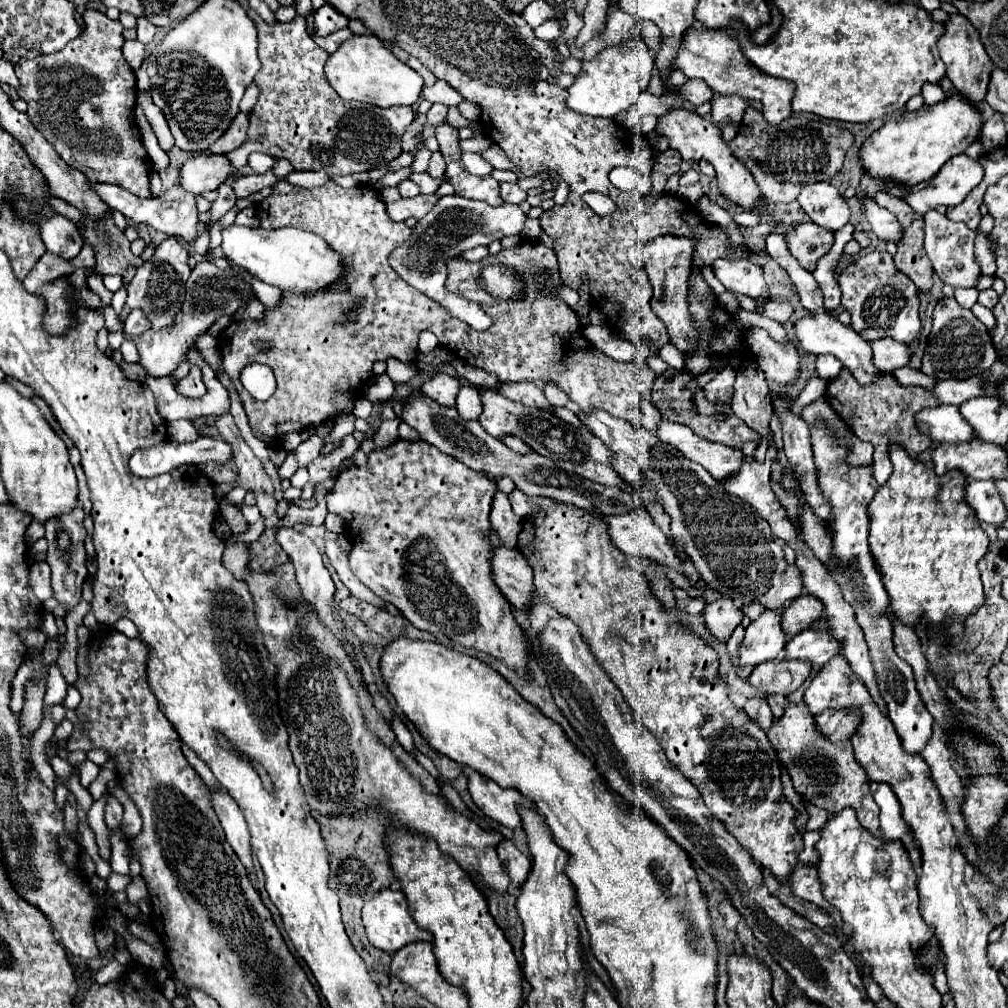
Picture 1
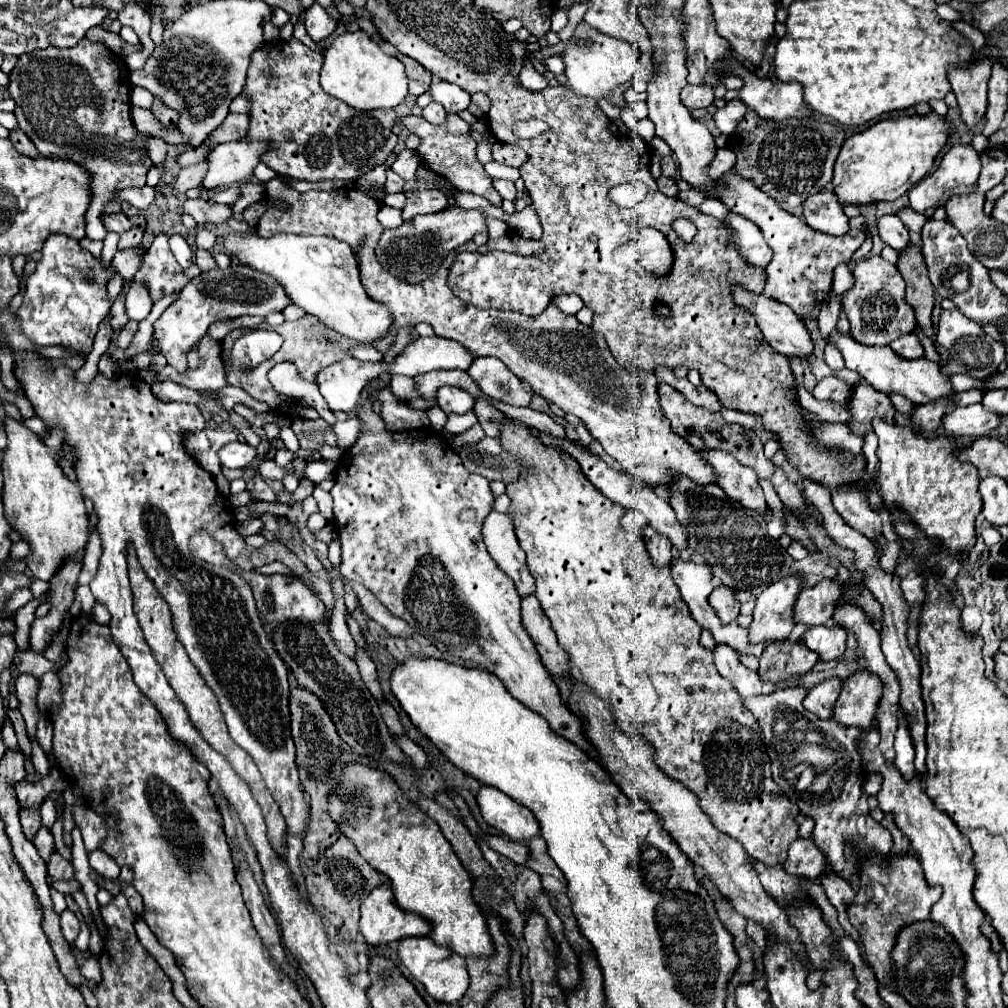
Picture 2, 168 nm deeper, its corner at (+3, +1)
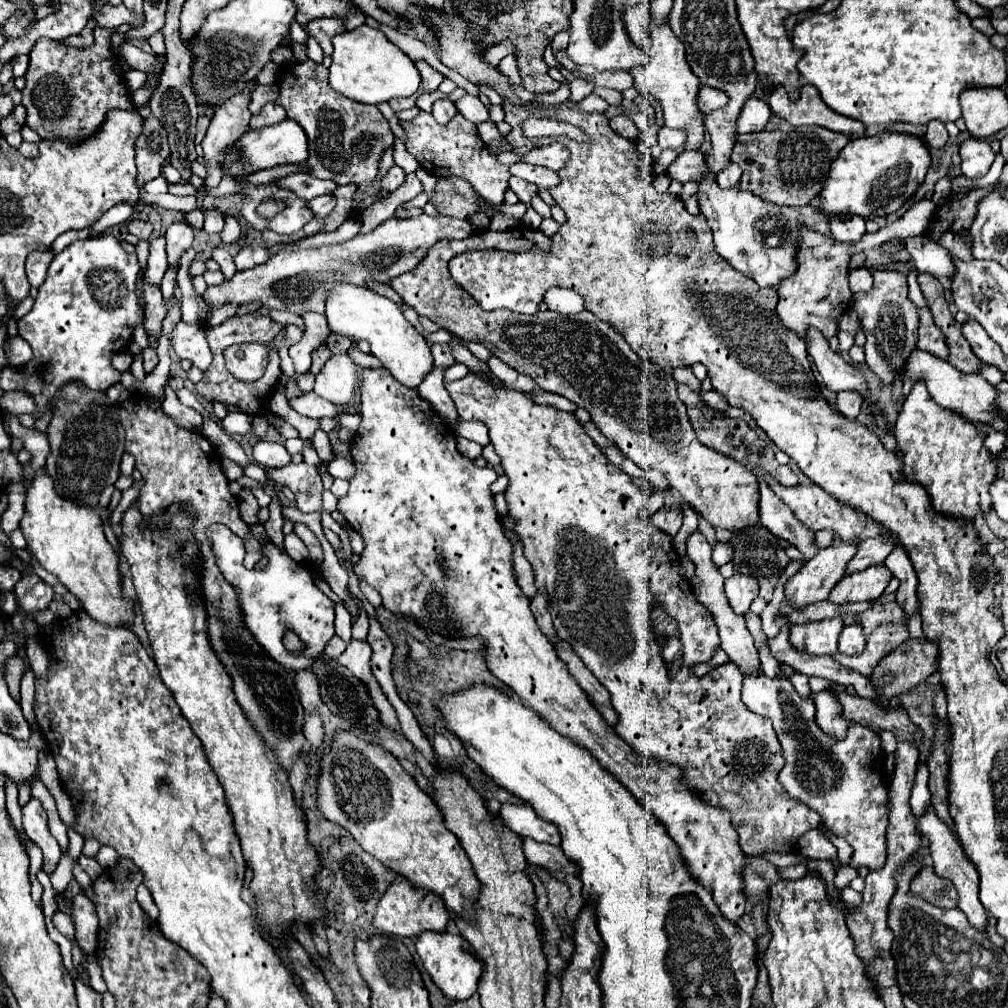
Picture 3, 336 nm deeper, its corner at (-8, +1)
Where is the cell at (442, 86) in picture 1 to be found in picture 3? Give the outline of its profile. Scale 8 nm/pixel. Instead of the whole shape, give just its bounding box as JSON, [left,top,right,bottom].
[455,95,489,123]

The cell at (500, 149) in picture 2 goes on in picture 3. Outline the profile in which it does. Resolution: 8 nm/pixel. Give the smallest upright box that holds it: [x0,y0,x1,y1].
[521,143,569,171]

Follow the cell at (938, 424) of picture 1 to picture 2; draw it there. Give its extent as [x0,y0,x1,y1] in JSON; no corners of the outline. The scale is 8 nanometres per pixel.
[942,403,1002,437]

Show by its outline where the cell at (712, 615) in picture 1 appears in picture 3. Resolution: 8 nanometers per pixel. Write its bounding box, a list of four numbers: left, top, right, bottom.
[725,573,759,615]

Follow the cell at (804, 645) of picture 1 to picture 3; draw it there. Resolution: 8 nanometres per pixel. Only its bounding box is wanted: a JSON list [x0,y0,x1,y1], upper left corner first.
[839,625,865,655]

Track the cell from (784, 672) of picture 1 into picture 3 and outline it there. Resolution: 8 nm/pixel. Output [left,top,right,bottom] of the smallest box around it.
[789,617,843,655]

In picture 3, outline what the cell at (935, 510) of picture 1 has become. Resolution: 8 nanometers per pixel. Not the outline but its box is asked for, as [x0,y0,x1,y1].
[891,383,997,523]

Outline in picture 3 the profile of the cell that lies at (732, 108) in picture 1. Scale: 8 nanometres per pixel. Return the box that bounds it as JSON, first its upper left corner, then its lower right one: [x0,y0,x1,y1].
[735,99,771,135]

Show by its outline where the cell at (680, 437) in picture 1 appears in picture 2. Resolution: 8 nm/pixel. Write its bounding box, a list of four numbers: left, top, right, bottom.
[700,451,766,515]

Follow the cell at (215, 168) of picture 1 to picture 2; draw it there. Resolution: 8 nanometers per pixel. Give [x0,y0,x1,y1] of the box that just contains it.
[202,139,268,189]

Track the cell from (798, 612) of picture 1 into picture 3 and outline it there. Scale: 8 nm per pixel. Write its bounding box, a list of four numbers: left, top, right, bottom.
[829,565,891,605]

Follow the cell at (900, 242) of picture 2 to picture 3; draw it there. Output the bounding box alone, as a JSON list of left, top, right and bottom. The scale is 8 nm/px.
[903,235,953,277]

